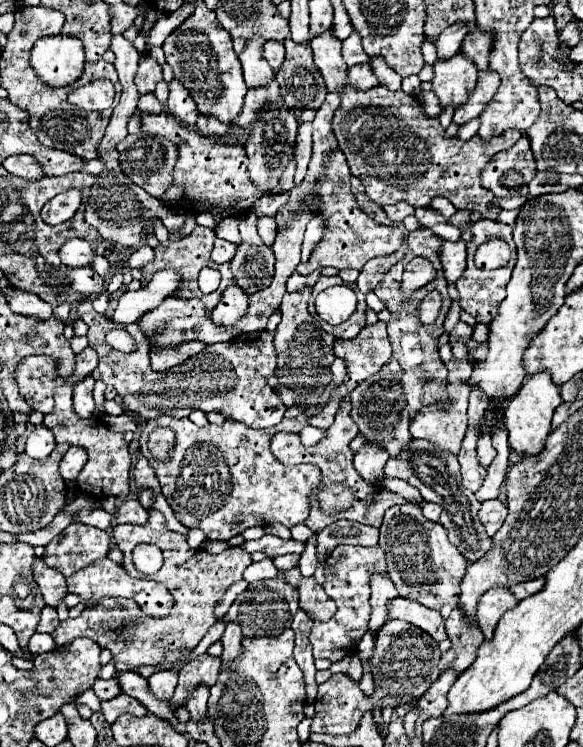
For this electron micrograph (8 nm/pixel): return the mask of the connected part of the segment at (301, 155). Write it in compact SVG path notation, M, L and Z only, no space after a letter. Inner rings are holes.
M301 123L301 125L299 125L293 155L295 155L295 163L297 163L295 185L299 185L299 183L305 179L307 163L309 163L309 159L311 159L311 123Z

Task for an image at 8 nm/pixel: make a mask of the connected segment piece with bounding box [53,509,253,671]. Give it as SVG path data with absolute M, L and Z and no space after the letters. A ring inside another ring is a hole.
M149 509L149 519L145 525L115 525L113 539L115 545L123 551L121 567L135 579L145 579L145 575L135 569L131 559L135 545L151 543L161 549L163 567L159 569L159 573L153 575L153 579L167 585L171 595L175 597L171 615L167 615L165 619L149 619L148 625L148 616L131 599L105 597L99 599L97 603L87 603L85 611L77 619L65 619L59 623L59 627L53 631L53 639L55 639L53 651L71 645L77 637L89 637L95 643L99 643L101 649L111 651L117 671L125 671L129 667L139 667L139 665L157 665L161 663L163 655L173 649L193 649L203 639L207 629L217 621L213 615L217 601L225 595L225 591L233 583L241 579L245 567L253 563L251 555L237 547L229 547L219 555L211 555L199 549L193 551L185 535L167 529L163 513L155 509Z

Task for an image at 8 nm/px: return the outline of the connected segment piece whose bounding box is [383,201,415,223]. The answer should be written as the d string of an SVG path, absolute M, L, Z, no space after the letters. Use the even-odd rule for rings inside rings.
M405 201L395 203L395 205L387 205L387 207L383 207L383 209L385 209L387 217L389 217L393 223L403 221L407 215L413 215L413 211L415 211L415 209L413 209L409 203L405 203Z

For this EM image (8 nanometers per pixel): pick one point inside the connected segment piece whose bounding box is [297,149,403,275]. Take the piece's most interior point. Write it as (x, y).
(351, 238)

